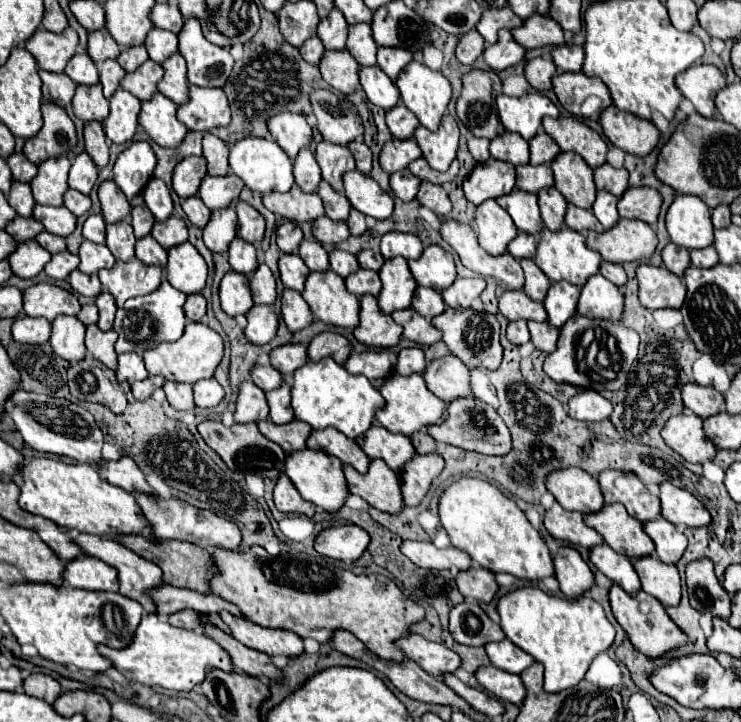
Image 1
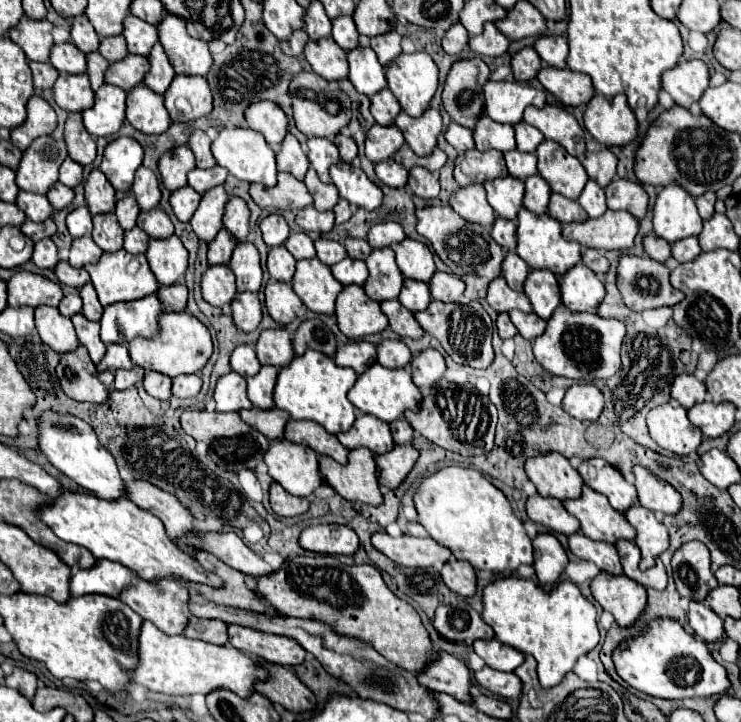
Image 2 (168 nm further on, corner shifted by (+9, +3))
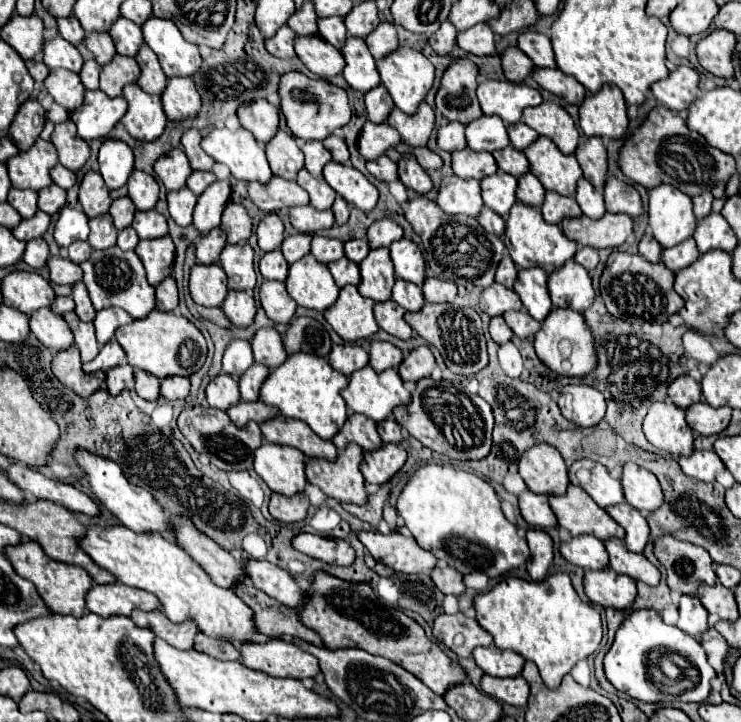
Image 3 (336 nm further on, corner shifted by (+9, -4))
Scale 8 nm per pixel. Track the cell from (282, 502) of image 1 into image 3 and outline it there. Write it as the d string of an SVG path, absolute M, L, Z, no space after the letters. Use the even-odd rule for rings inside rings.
M273 494L269 500L269 512L279 522L299 522L307 516L307 510L309 510L307 494L295 494L295 496Z

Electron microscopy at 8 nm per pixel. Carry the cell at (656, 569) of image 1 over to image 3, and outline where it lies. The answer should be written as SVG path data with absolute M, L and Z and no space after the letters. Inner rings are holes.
M617 538L607 540L605 548L609 552L609 566L617 574L625 574L625 576L629 576L633 580L641 580L649 586L659 586L661 572L643 554L637 556L635 552L629 552L625 548L623 540L617 540Z

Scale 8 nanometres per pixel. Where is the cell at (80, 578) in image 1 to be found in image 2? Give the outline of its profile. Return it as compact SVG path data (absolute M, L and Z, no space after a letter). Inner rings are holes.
M97 561L91 569L77 569L71 577L71 595L107 595L119 597L123 589L133 585L133 571L115 561Z

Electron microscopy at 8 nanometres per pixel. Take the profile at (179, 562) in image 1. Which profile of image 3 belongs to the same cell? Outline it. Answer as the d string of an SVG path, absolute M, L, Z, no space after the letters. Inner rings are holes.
M237 582L233 586L233 592L239 598L243 598L243 602L253 610L253 622L255 622L257 630L267 634L269 638L291 638L291 636L295 636L295 638L301 638L305 642L323 646L317 632L309 630L307 626L303 626L299 622L295 608L289 608L285 604L277 604L277 600L273 600L265 592L257 590L245 582Z

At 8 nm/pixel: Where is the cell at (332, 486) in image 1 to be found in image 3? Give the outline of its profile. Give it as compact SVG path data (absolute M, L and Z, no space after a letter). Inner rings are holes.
M265 442L255 452L253 468L277 494L293 496L297 492L305 492L305 454L297 448Z

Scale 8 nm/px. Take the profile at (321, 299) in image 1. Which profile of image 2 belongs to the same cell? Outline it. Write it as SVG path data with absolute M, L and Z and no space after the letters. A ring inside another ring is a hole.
M317 257L297 261L297 271L291 279L293 291L315 313L335 313L335 299L343 285L333 277L331 269Z

